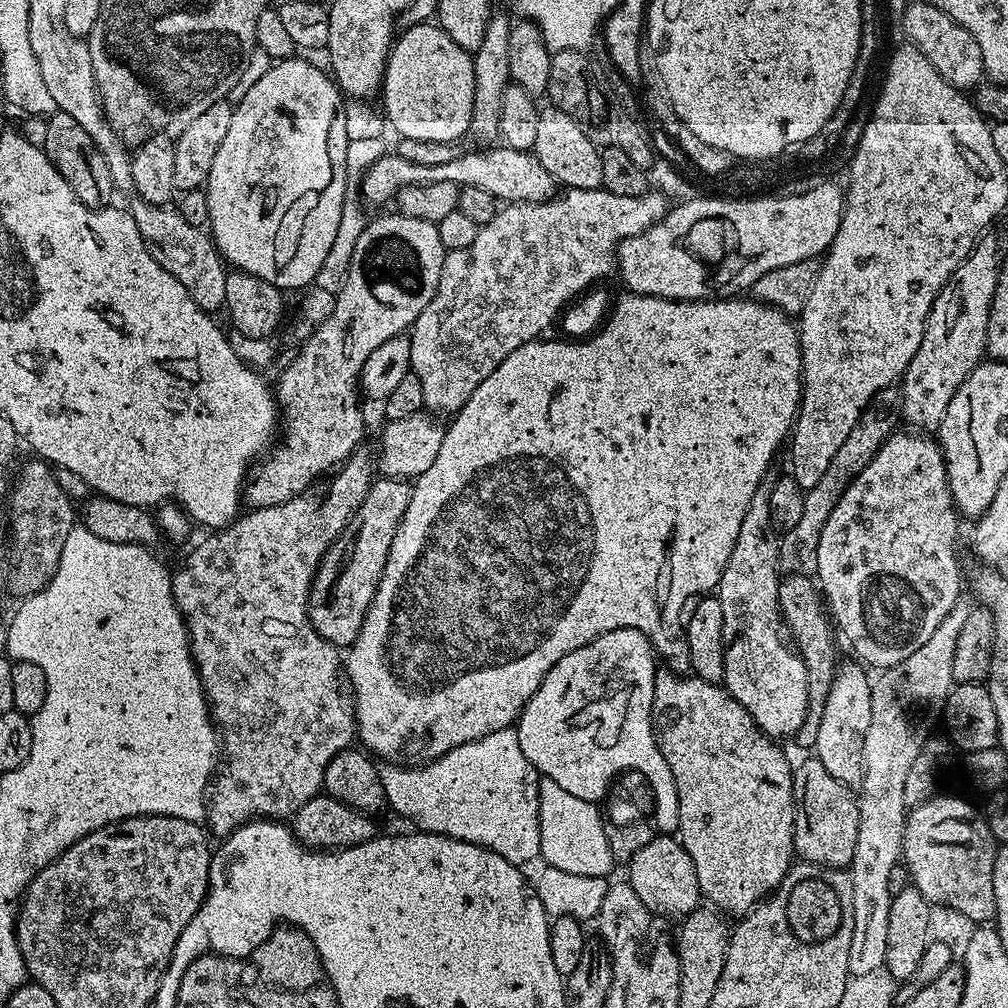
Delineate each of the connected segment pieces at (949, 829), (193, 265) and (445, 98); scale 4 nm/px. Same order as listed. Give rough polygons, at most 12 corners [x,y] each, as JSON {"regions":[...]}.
{"regions":[[[941,794],[908,812],[902,863],[928,903],[996,915],[985,813]],[[133,199],[162,270],[203,312],[224,308],[229,269],[179,207]],[[439,25],[393,43],[380,98],[401,139],[469,133],[471,53]]]}

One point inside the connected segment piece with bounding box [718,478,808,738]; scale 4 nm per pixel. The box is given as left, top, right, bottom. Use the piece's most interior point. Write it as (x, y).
(765, 674)

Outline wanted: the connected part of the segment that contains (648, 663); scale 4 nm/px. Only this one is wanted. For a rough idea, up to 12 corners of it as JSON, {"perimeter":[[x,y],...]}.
{"perimeter":[[610,630],[542,678],[514,727],[545,780],[603,801],[641,772],[680,826],[656,744],[658,657]]}

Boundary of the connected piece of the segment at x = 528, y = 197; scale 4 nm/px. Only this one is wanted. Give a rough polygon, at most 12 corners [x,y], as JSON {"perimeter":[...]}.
{"perimeter":[[503,146],[461,151],[418,166],[399,154],[370,165],[360,191],[389,203],[430,182],[482,186],[504,204],[557,195],[532,152]]}

